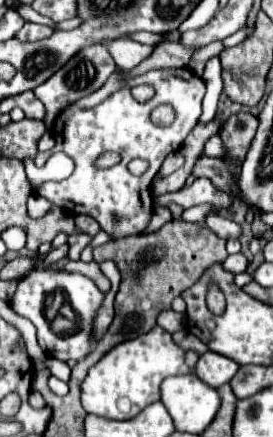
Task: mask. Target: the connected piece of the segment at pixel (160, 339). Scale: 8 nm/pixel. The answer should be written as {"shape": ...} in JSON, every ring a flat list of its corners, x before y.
{"shape":[[155,326,151,332,133,340,125,340,111,348,81,382,81,404,85,412,111,418,129,420,137,416,145,406,159,400,159,386,167,376,193,372,185,364,185,352,171,340,171,334]]}

